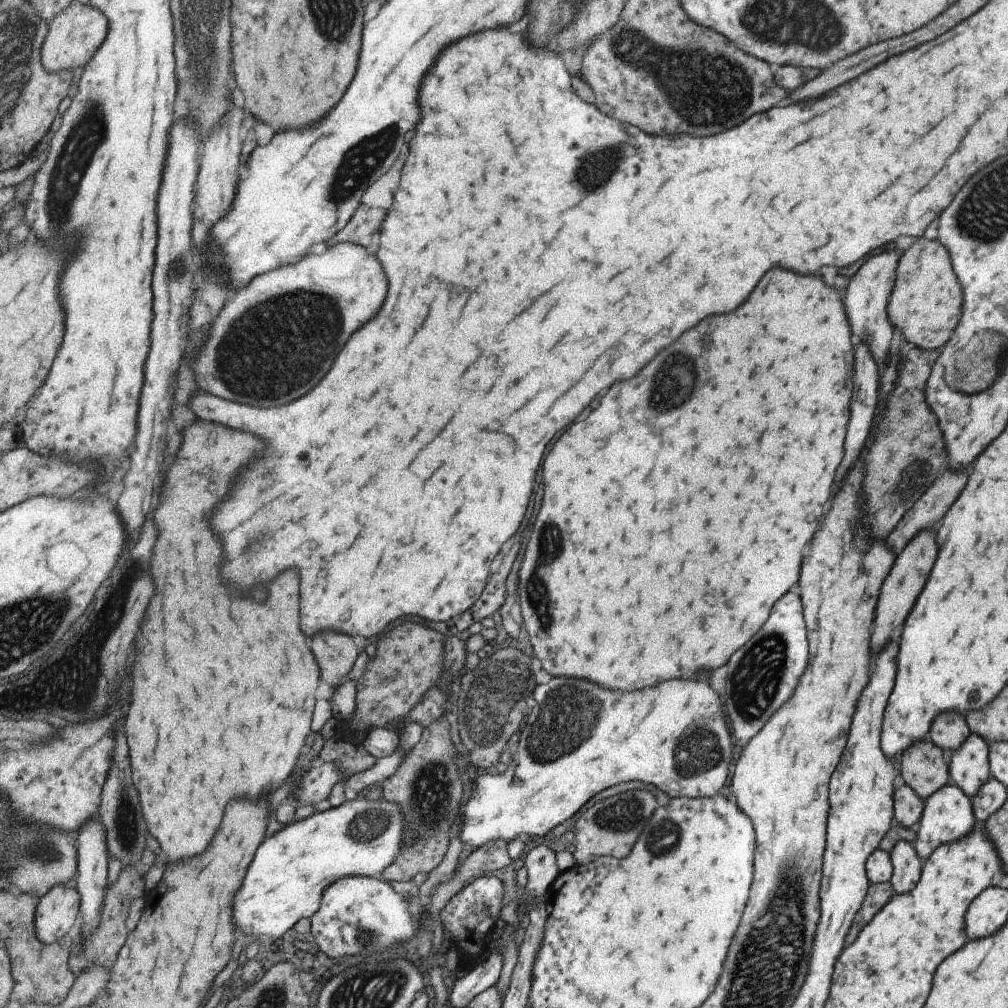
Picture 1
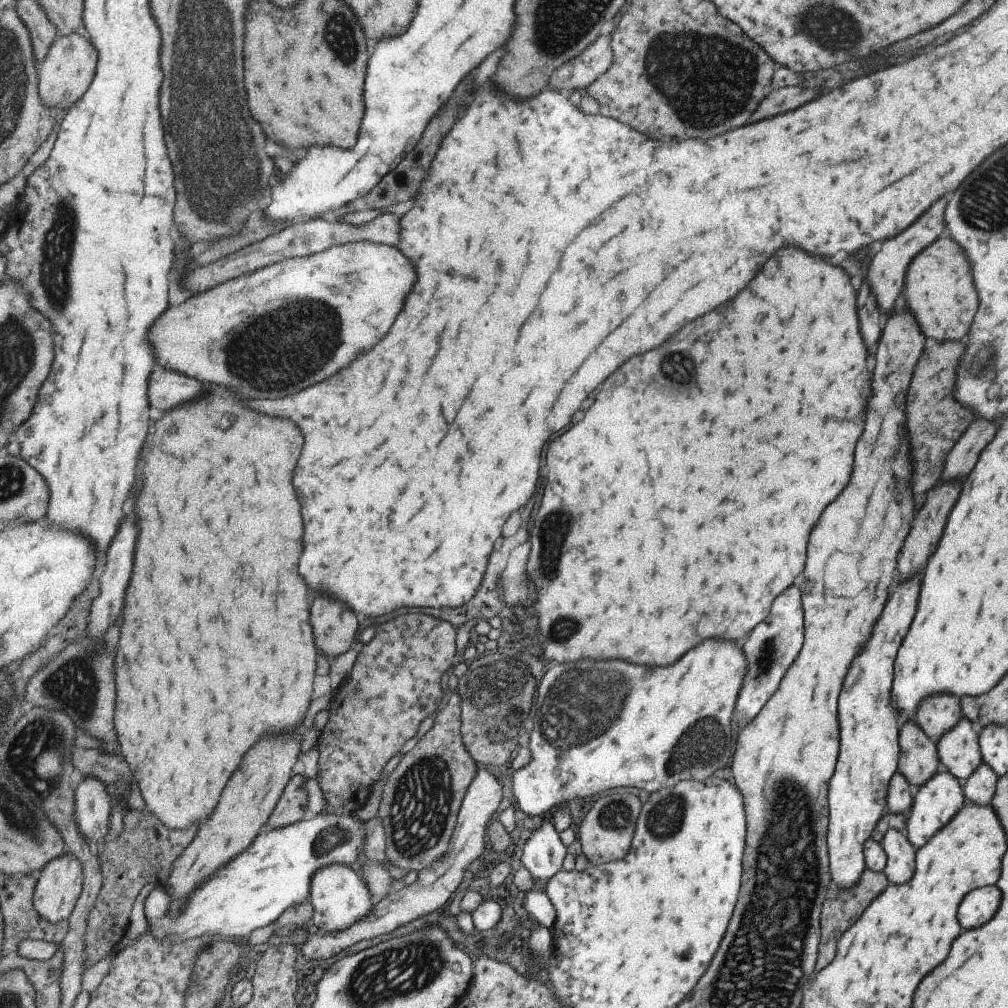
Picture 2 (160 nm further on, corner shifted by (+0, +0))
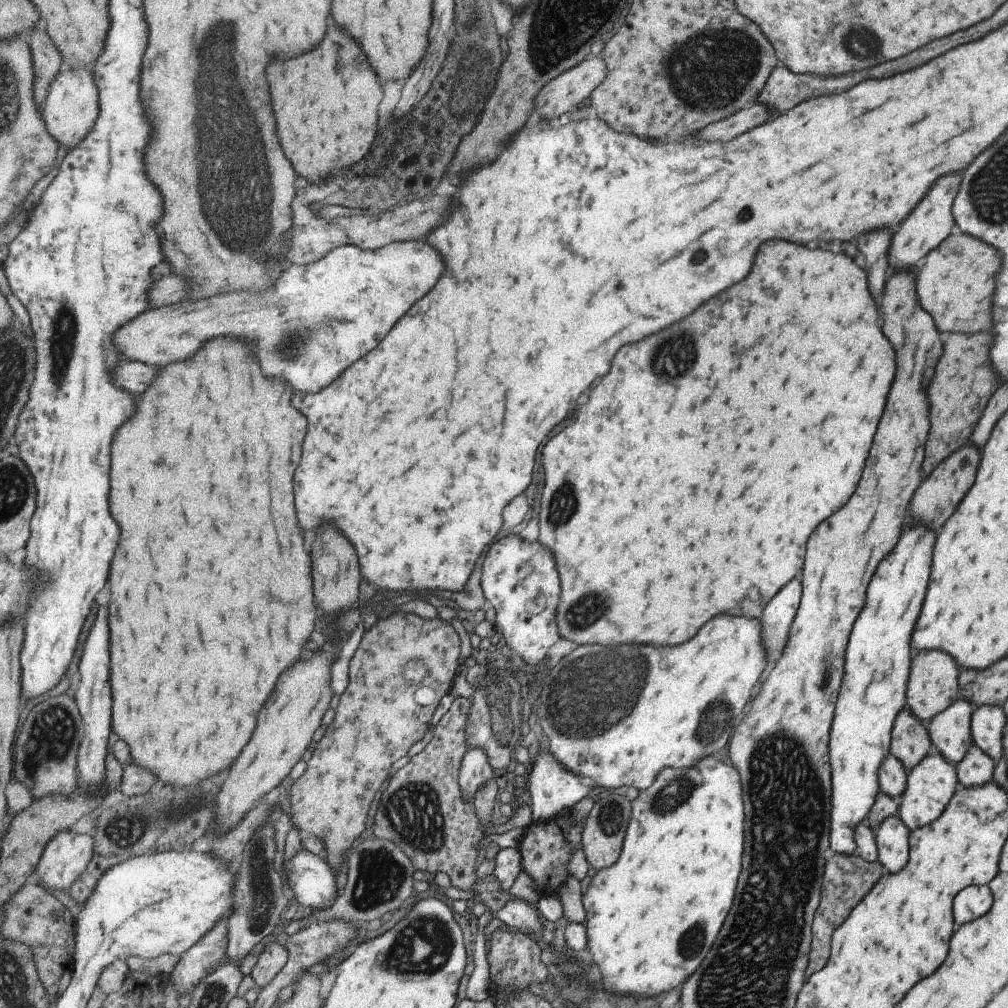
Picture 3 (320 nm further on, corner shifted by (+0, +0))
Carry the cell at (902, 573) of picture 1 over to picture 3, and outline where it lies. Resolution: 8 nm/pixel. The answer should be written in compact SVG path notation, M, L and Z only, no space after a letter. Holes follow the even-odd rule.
M967 442L956 448L948 457L941 460L936 467L933 467L928 475L925 475L925 480L921 480L919 488L913 494L913 500L909 504L909 514L917 522L923 522L931 528L939 528L949 518L949 514L955 510L959 500L965 496L965 492L971 488L977 464L979 464L979 452L977 452L975 446L971 446L971 443Z

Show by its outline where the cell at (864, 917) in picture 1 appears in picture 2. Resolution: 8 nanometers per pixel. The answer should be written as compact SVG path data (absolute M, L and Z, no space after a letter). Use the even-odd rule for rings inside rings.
M867 867L861 871L860 880L856 882L855 887L851 887L848 891L830 890L823 902L823 910L821 910L821 934L819 934L819 948L817 948L817 964L815 964L815 972L821 970L825 964L831 962L833 954L835 954L835 942L837 938L857 920L857 916L863 912L863 908L887 886L887 878L883 871L872 871Z

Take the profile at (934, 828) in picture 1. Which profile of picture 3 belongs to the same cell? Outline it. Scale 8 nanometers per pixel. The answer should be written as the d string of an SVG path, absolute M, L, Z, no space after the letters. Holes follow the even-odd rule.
M931 750L906 773L905 790L899 796L896 815L909 830L933 822L941 814L941 810L944 810L945 805L959 787L954 765L937 750Z

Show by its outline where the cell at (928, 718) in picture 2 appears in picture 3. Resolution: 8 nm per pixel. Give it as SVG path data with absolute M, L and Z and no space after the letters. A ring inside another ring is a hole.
M941 650L917 652L910 662L907 680L905 681L905 706L925 724L932 716L947 708L958 696L958 674L960 669L953 658Z

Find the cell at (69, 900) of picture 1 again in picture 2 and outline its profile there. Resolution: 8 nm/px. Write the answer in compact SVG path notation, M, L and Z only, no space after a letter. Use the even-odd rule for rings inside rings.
M67 850L50 860L38 874L34 905L42 917L52 923L68 919L83 892L83 864L76 854Z

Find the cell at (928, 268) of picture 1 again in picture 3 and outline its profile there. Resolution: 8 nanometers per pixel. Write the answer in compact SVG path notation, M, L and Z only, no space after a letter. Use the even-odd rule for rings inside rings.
M951 234L947 236L935 250L931 250L925 258L925 264L917 270L915 286L917 298L921 308L931 316L934 325L941 332L967 333L989 330L991 324L991 296L993 296L993 276L999 268L999 256L995 248L989 248L985 242L965 236L965 234Z

